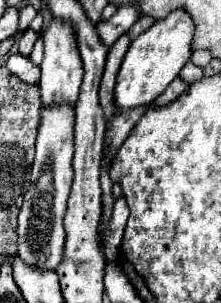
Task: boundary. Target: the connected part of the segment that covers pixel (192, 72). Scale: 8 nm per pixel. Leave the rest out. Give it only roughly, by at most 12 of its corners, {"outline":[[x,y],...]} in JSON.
{"outline":[[191,61],[185,63],[179,77],[195,81],[201,79],[201,69]]}

